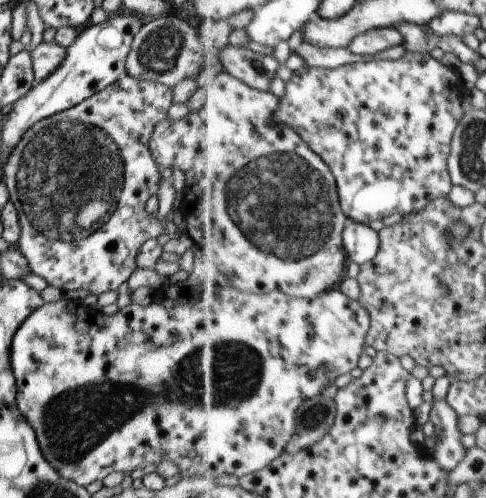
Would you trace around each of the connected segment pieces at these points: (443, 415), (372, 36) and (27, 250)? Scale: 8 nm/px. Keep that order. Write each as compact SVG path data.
M434 399L429 419L436 424L438 441L432 454L444 470L452 472L464 460L469 448L464 446L460 415L447 399Z
M388 27L371 30L368 34L358 36L349 47L354 54L372 56L372 54L380 54L388 48L405 44L406 38L404 38L404 34L400 32L400 29L398 27Z
M125 72L116 82L89 96L83 100L82 104L34 123L32 128L26 130L26 134L20 138L16 148L8 156L6 164L2 167L2 179L9 192L10 202L16 207L19 216L21 233L20 240L17 242L18 250L26 258L30 271L42 276L48 285L59 288L64 293L68 290L88 290L90 294L102 295L105 292L110 292L110 290L118 290L132 276L132 272L137 269L136 256L140 246L147 240L156 239L160 234L165 233L165 221L160 222L156 218L156 214L146 212L146 203L152 196L158 194L160 180L163 178L156 161L150 154L149 142L154 128L168 117L168 110L173 105L172 94L173 89L163 84L136 80Z

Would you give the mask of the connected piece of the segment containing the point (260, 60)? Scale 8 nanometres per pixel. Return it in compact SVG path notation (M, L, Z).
M228 44L220 52L219 69L232 73L252 88L269 91L274 78L279 76L281 62L270 54L254 52L252 48Z

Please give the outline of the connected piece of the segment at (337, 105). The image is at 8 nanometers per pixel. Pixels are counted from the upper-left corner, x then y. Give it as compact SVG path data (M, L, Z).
M407 51L402 60L382 60L380 58L380 60L368 60L335 69L316 68L307 64L302 70L295 72L292 80L286 82L286 94L280 100L282 104L274 116L274 122L288 124L292 130L299 132L320 156L323 156L324 160L332 167L332 172L335 172L340 185L341 204L344 204L344 212L349 218L354 218L356 222L369 225L374 220L384 220L392 214L401 214L403 217L410 216L413 212L424 210L436 198L448 197L451 194L455 184L449 169L449 160L454 135L467 113L463 100L467 91L466 80L462 78L460 71L436 60L432 54L414 54L414 52Z

